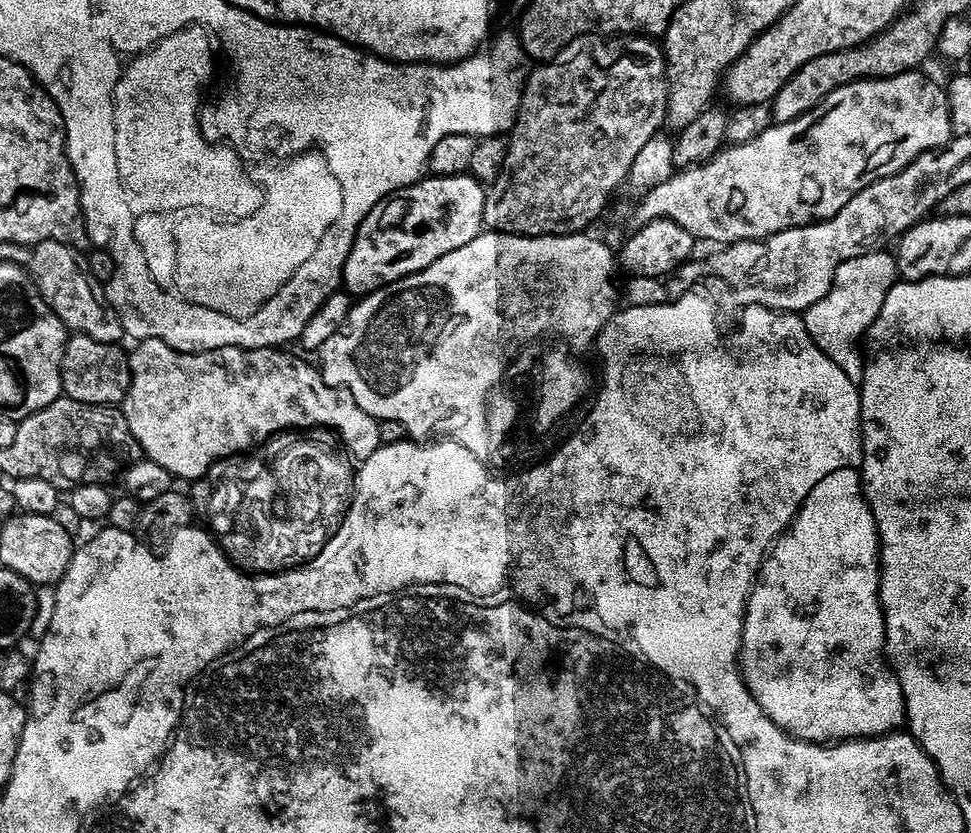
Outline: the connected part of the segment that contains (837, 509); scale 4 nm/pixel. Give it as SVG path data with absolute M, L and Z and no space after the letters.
M855 467L826 474L826 478L822 478L822 482L818 482L818 486L810 490L792 523L777 536L776 543L769 548L752 582L752 593L748 595L740 635L740 663L744 684L750 690L754 702L762 706L770 722L774 722L795 740L805 740L807 744L867 740L870 736L884 736L887 732L895 732L905 727L902 686L892 670L892 665L888 663L884 650L884 611L880 608L880 539L876 533L876 519L870 510L868 499L864 496L864 485L860 483L860 473Z

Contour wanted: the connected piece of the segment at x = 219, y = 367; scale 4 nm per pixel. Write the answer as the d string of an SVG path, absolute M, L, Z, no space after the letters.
M146 338L135 347L128 358L132 381L122 401L122 411L141 453L147 459L158 462L158 466L177 481L196 481L207 474L212 464L239 457L255 449L255 444L287 428L336 431L343 451L356 462L370 458L370 454L381 446L380 421L366 414L366 410L354 402L345 388L335 388L326 383L315 363L307 364L291 356L288 350L219 348L209 352L176 352L158 338Z

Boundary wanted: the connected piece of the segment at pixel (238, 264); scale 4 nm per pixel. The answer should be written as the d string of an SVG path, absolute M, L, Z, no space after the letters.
M304 156L304 160L288 164L288 172L280 172L280 204L264 204L264 208L260 208L252 220L244 220L244 224L220 228L220 224L208 224L208 220L200 220L200 216L162 218L168 228L170 242L174 244L172 278L170 282L162 282L162 287L192 304L230 314L234 318L253 316L268 299L278 294L294 270L314 254L314 246L318 246L322 234L330 230L341 210L342 186L338 186L338 178L328 176L324 160Z

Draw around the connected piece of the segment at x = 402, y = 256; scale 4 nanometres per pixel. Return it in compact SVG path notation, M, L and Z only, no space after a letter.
M428 174L409 188L379 200L358 226L346 258L343 287L352 294L377 292L411 272L430 266L442 254L466 246L484 228L485 191L485 185L471 174Z

